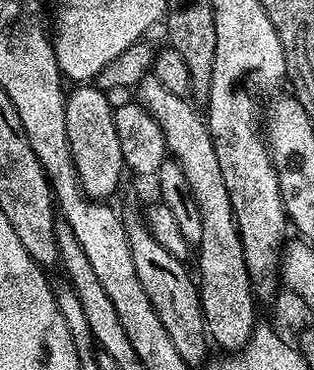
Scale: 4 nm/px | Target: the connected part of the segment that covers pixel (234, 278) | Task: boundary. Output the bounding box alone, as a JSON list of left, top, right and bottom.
[137,74,257,354]

